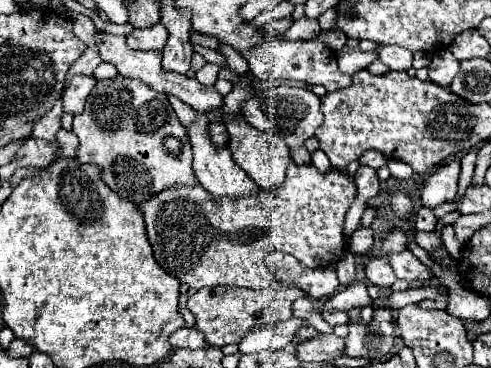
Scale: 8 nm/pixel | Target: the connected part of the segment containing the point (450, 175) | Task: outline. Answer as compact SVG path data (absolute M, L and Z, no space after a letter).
M447 159L443 165L439 165L437 171L431 173L421 187L421 203L427 207L437 207L441 203L453 201L457 195L459 171L459 159Z

